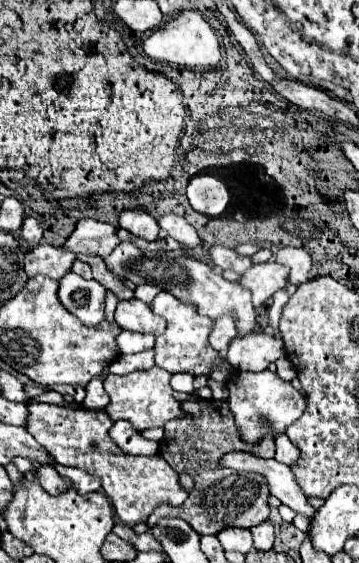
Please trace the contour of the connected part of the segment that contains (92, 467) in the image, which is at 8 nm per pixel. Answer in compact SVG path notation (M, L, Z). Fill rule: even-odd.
M28 404L28 410L28 432L56 458L56 462L80 468L98 478L104 494L110 498L116 518L124 524L134 526L138 522L146 522L158 506L170 504L178 508L188 498L188 492L184 492L176 482L178 474L160 454L130 456L108 438L108 426L112 426L112 420L106 412L56 404Z

